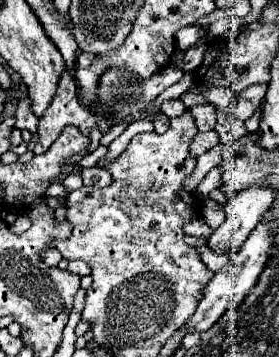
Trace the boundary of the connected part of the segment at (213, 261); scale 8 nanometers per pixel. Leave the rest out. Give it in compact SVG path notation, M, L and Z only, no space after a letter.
M201 247L201 251L197 251L197 253L199 253L199 257L203 259L203 263L205 263L209 269L213 269L213 271L221 269L221 265L223 265L225 261L229 261L229 255L219 255L219 253L211 251L209 247Z

